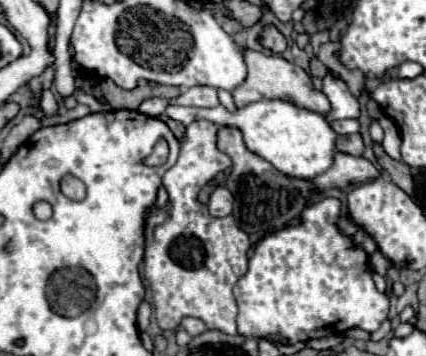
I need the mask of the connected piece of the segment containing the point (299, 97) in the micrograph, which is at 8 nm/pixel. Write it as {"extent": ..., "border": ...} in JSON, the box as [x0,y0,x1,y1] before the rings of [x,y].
{"extent":[232,49,330,113],"border":[[[244,49],[242,55],[246,61],[246,67],[248,67],[248,75],[246,75],[244,83],[232,91],[232,97],[234,97],[234,103],[238,109],[246,107],[248,103],[260,101],[260,99],[284,99],[284,101],[290,101],[298,107],[304,107],[304,109],[310,109],[316,113],[326,113],[330,109],[330,101],[326,99],[326,95],[322,91],[314,89],[312,79],[298,65],[286,61],[280,55],[264,55],[264,53],[252,51],[252,49]]]}

